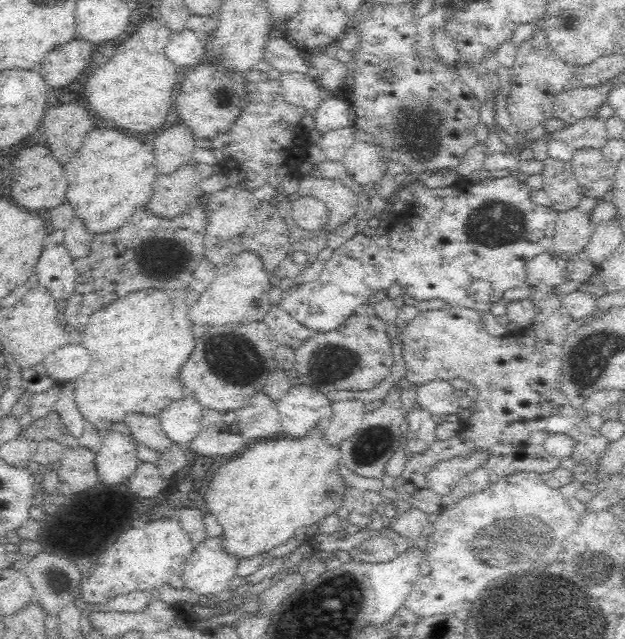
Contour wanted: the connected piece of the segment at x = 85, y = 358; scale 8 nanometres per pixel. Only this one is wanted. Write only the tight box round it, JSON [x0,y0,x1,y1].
[43,343,90,382]

